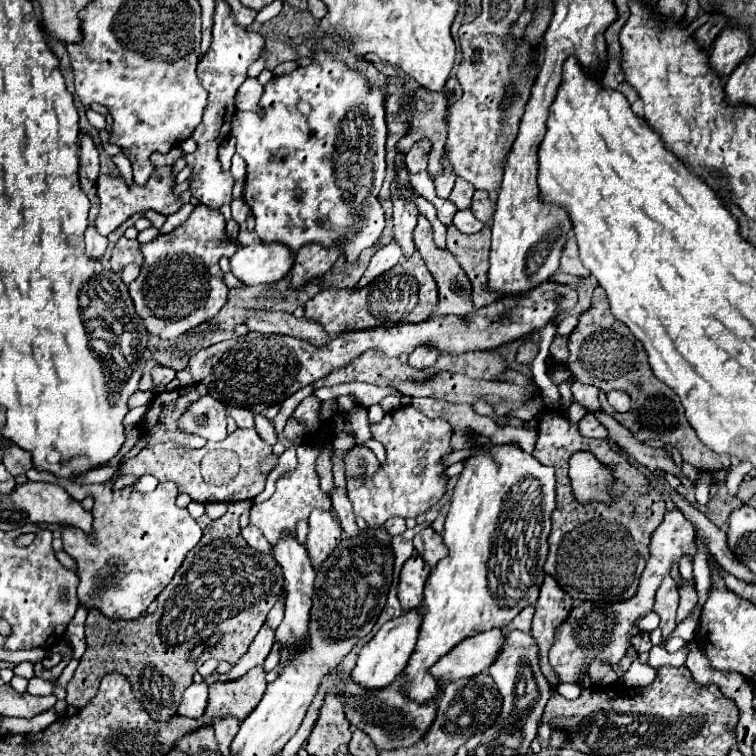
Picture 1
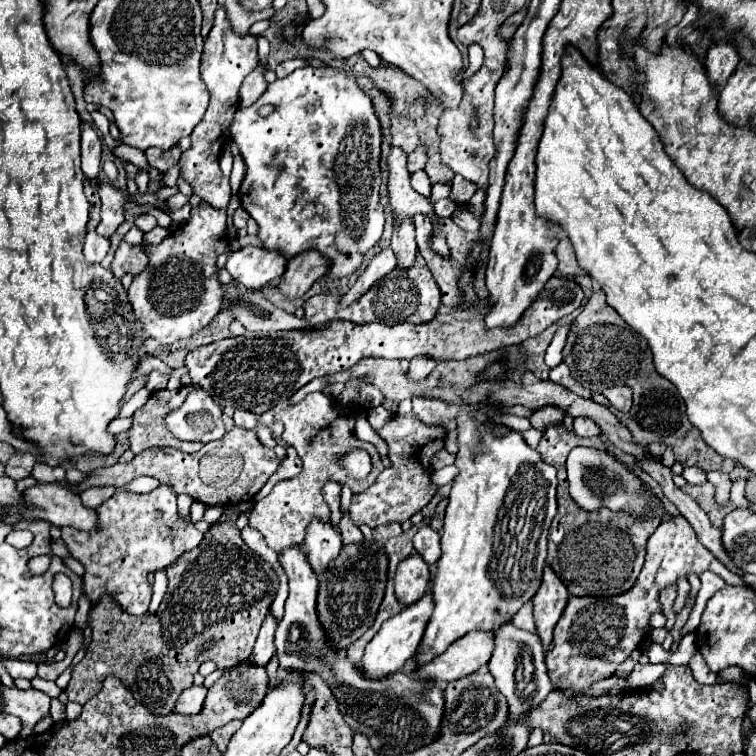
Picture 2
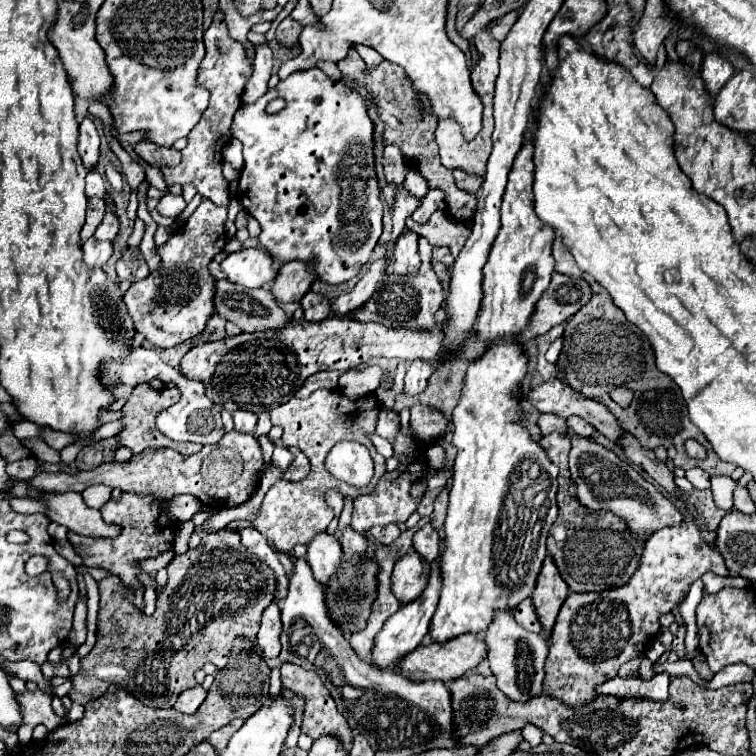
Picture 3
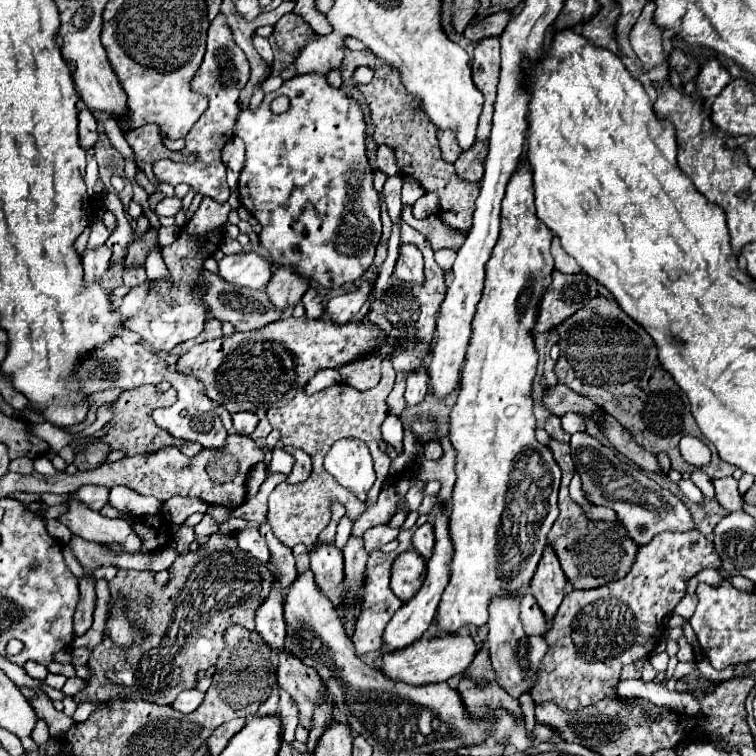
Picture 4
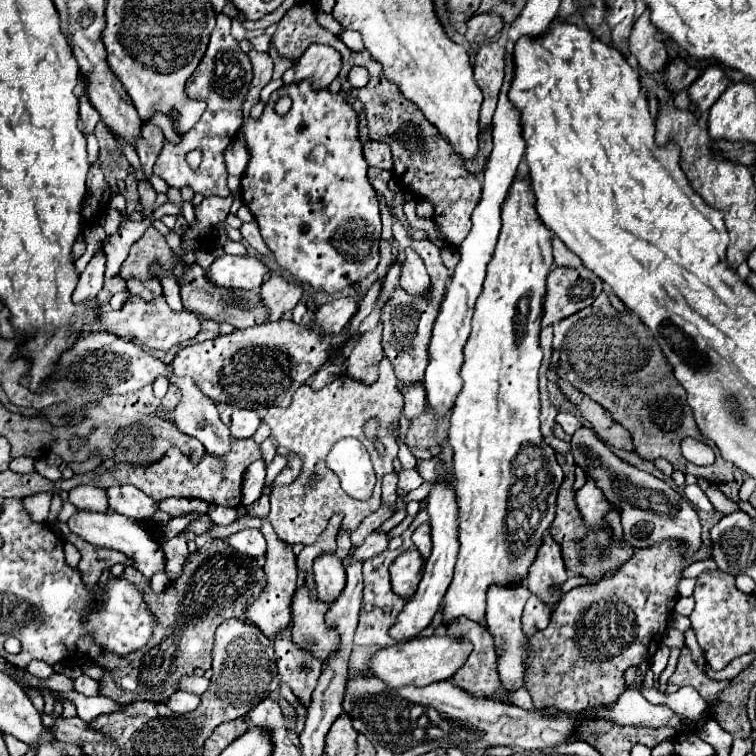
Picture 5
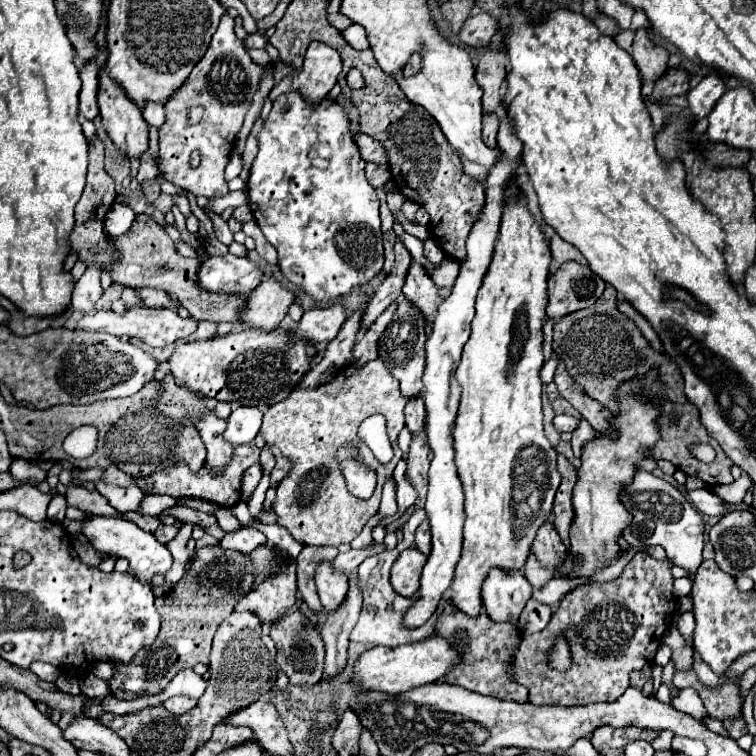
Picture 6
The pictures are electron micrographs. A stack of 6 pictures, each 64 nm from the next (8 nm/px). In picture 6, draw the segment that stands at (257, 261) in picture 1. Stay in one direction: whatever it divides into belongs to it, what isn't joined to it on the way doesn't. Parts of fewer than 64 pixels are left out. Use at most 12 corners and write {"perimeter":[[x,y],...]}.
{"perimeter":[[232,254],[208,258],[196,284],[214,294],[248,294],[260,266]]}

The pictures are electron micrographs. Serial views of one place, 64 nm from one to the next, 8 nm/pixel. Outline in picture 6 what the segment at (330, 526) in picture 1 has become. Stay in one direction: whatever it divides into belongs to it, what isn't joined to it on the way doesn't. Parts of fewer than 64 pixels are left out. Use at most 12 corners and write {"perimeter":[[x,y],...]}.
{"perimeter":[[330,562],[316,568],[322,606],[332,614],[346,600],[348,576]]}

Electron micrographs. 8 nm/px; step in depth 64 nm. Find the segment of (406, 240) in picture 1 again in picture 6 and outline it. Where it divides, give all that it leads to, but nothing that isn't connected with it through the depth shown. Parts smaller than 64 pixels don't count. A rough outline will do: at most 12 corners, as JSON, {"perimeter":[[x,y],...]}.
{"perimeter":[[412,262],[402,292],[426,318],[430,334],[438,306],[432,278]]}

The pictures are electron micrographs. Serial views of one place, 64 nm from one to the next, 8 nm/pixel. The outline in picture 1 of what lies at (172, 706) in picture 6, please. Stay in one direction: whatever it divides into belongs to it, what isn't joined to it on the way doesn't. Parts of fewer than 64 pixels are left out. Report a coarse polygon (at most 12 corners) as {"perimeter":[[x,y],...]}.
{"perimeter":[[190,684],[178,714],[198,718],[208,702],[208,684]]}

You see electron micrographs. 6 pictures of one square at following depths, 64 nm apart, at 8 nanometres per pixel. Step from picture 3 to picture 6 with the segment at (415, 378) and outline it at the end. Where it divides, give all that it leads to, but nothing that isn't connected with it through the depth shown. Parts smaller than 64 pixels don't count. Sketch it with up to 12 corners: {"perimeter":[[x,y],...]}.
{"perimeter":[[424,402],[406,404],[406,428],[424,432]]}

